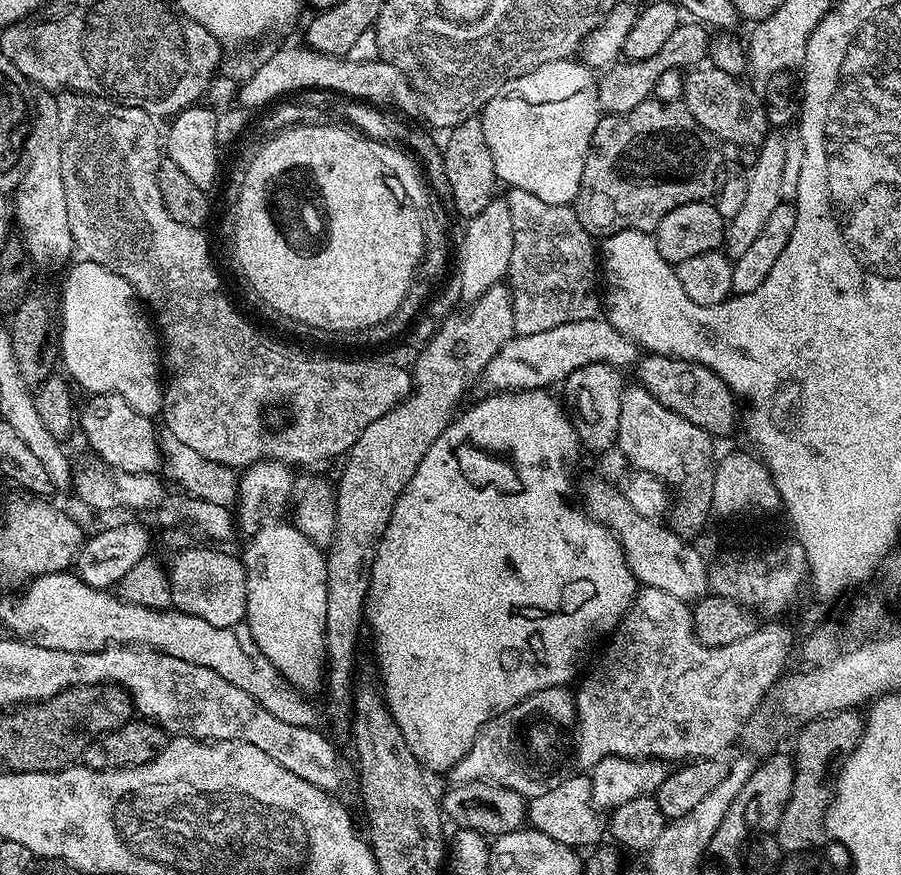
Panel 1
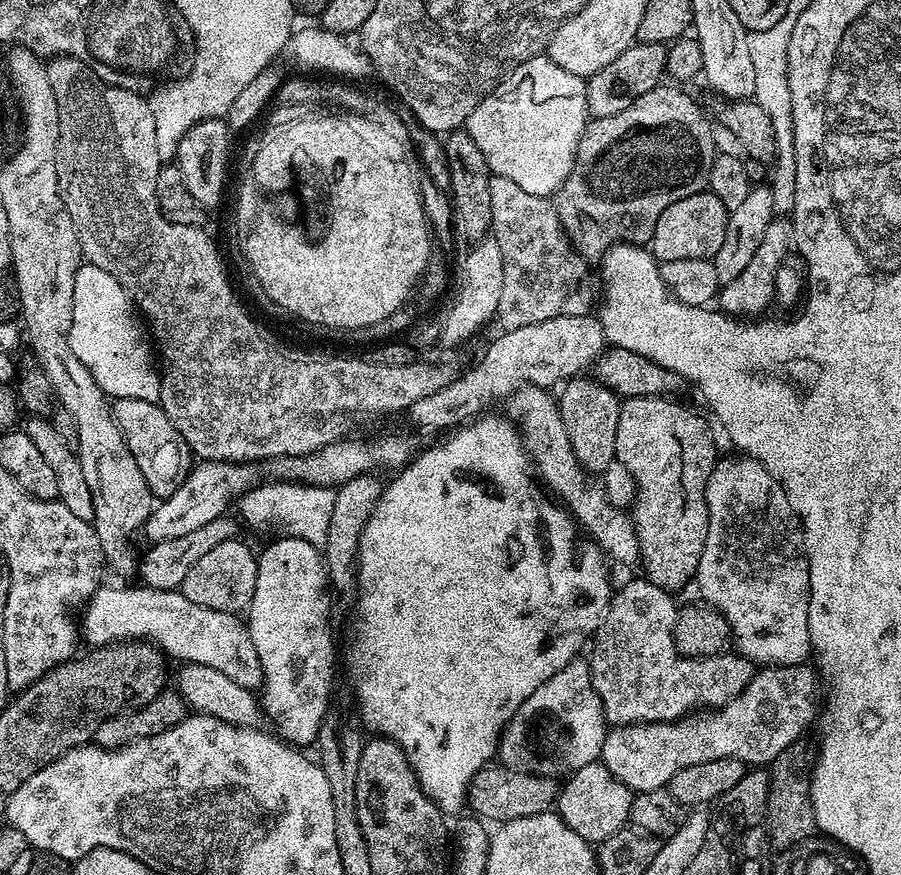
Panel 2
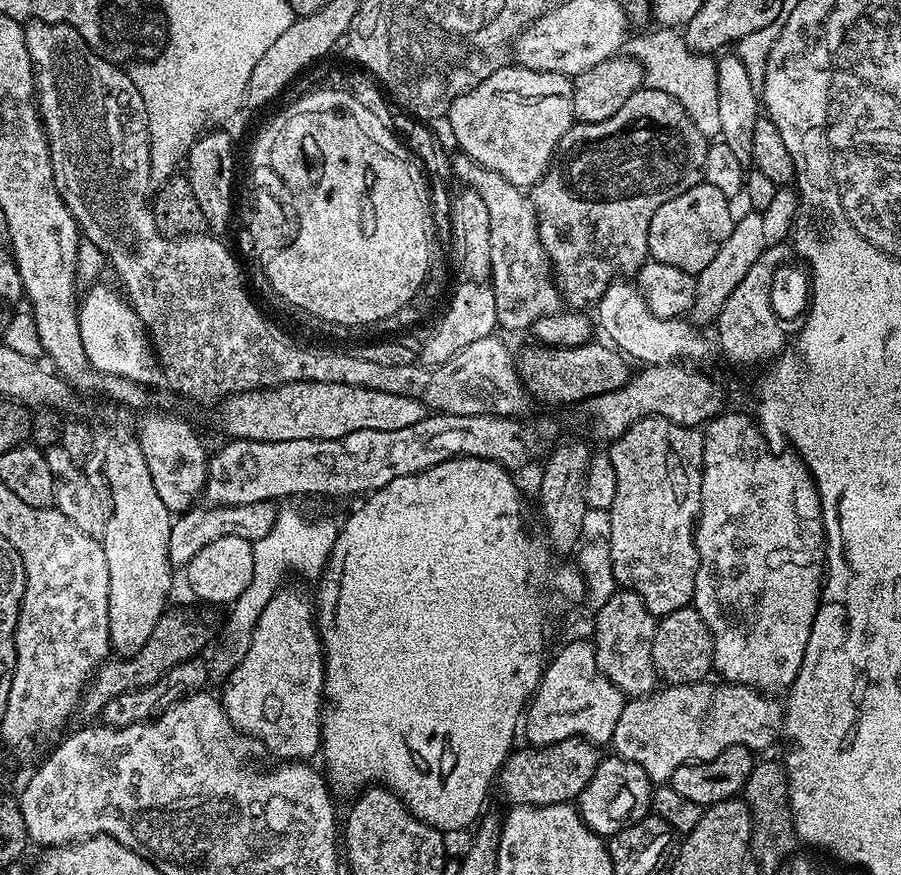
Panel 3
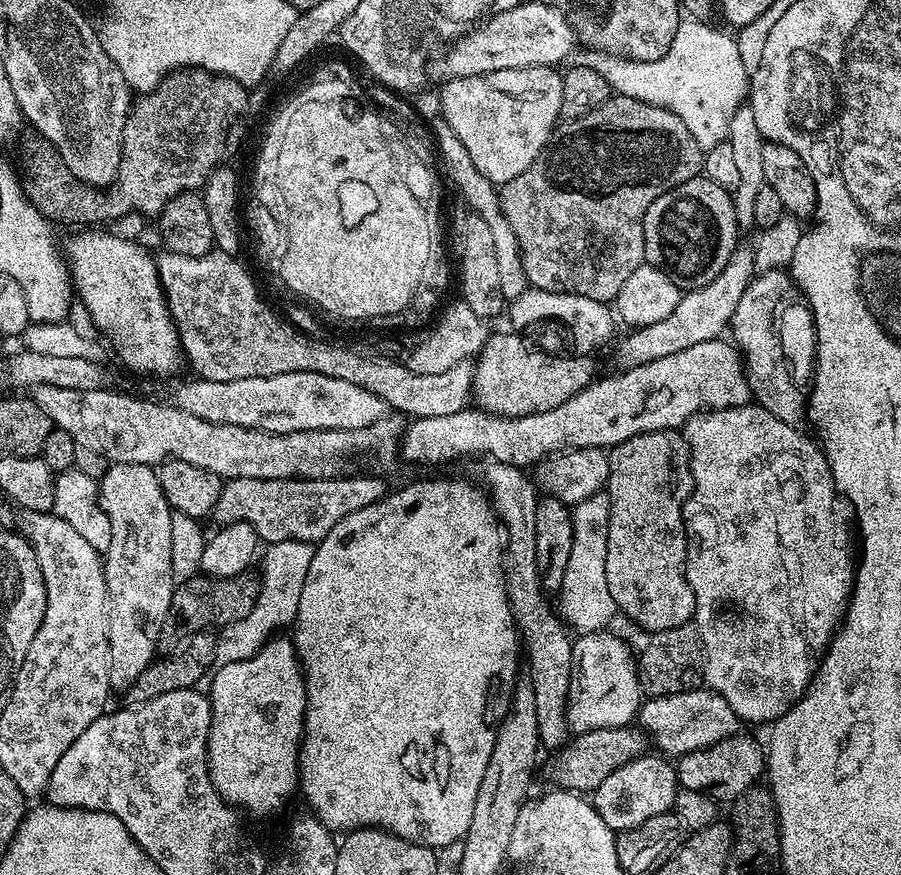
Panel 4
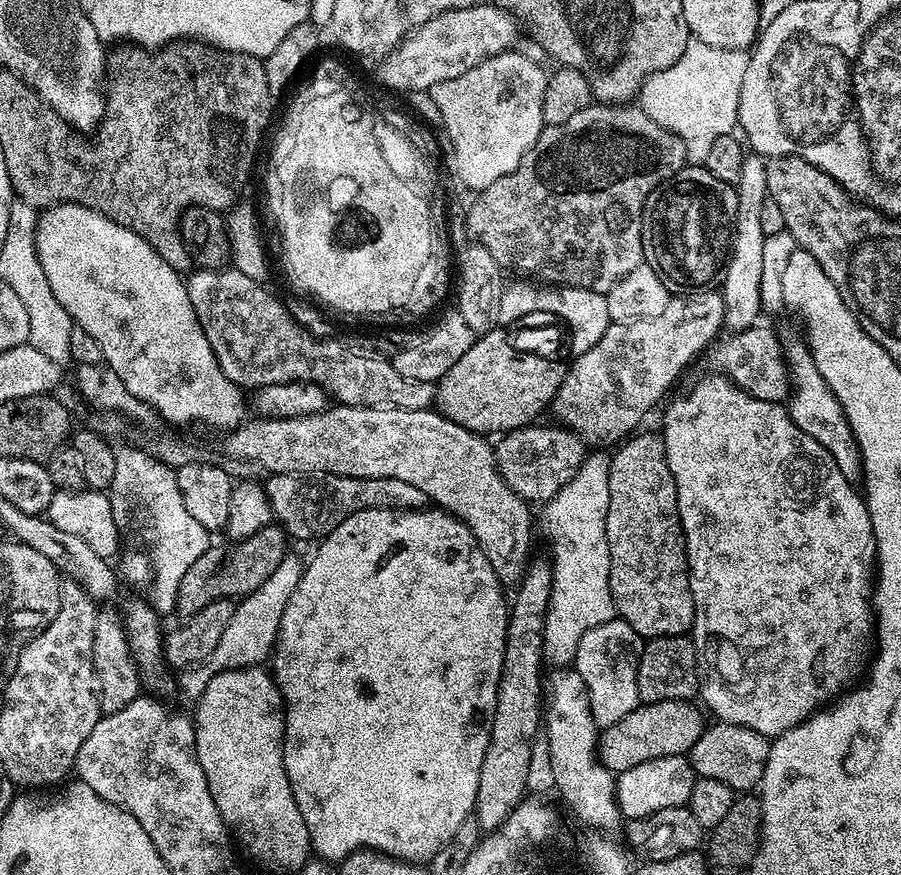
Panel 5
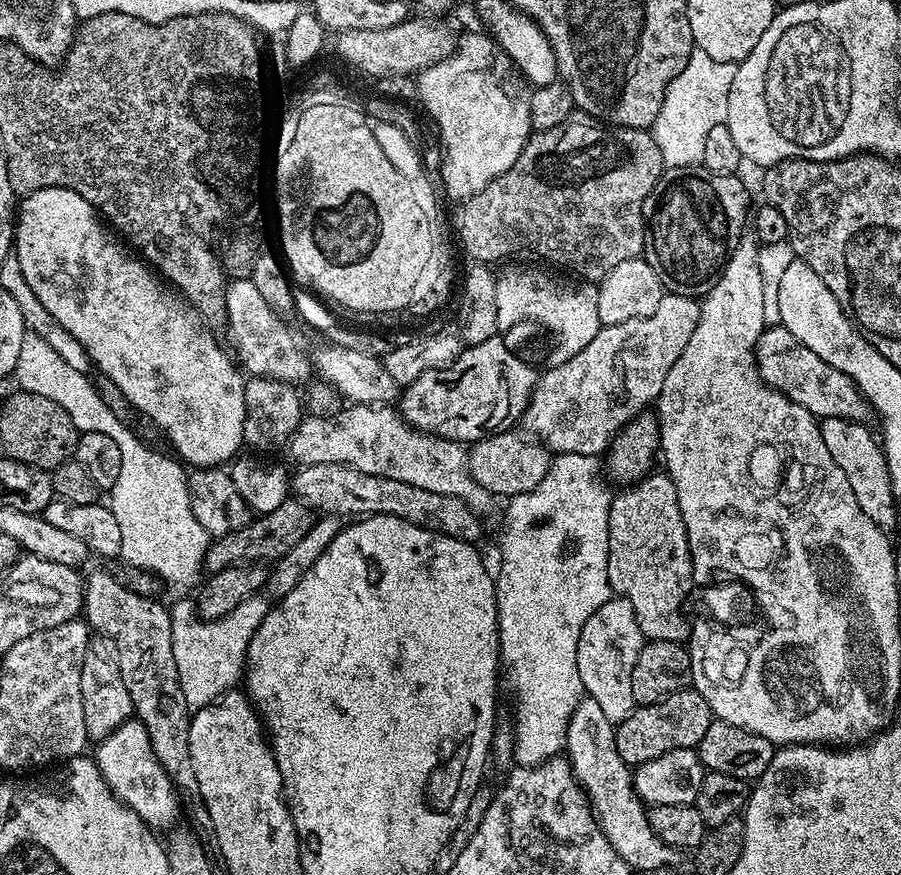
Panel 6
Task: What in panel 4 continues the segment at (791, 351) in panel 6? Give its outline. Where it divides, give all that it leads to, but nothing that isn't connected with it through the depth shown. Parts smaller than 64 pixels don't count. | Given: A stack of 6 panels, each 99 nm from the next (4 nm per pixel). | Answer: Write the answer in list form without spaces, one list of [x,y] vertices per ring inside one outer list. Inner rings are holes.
[[[724,338],[698,342],[686,350],[678,350],[666,358],[634,364],[623,369],[621,376],[604,376],[586,385],[581,392],[566,398],[562,406],[542,414],[525,416],[494,416],[475,406],[463,408],[458,414],[443,418],[416,418],[403,429],[398,449],[408,460],[452,460],[455,456],[484,456],[527,469],[537,462],[574,448],[603,448],[611,450],[615,444],[626,442],[640,432],[657,432],[663,428],[683,429],[691,416],[714,408],[737,408],[749,403],[748,378],[744,375],[744,358],[735,343]]]

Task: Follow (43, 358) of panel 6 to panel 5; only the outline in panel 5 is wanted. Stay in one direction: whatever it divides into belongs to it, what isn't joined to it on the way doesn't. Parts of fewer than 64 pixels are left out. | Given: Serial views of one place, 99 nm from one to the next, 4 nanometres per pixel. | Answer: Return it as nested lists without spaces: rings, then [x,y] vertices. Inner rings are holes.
[[[121,445],[115,447],[114,482],[109,491],[112,508],[118,518],[129,510],[130,502],[146,508],[151,536],[148,552],[153,563],[153,579],[150,584],[152,592],[148,598],[159,615],[172,614],[176,609],[178,585],[186,571],[211,547],[212,534],[187,513],[178,491],[175,469],[160,459],[155,459],[145,449]]]

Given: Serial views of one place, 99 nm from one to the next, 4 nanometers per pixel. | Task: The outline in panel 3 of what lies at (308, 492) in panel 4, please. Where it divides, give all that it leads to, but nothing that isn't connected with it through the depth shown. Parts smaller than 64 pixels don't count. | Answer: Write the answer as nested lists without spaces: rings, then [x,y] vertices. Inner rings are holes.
[[[270,500],[250,502],[249,504],[217,504],[215,506],[204,506],[199,512],[199,507],[193,506],[186,512],[181,512],[173,519],[170,530],[170,542],[168,543],[168,561],[174,566],[186,566],[202,550],[202,546],[210,546],[210,542],[218,542],[218,538],[237,536],[255,542],[258,538],[266,538],[270,534],[270,526],[276,521],[277,505]]]

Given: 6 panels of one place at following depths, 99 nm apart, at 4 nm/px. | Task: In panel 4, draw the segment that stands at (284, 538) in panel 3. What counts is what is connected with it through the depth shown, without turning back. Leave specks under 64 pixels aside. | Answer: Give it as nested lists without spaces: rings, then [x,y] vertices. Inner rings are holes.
[[[301,540],[278,542],[263,549],[258,571],[260,593],[254,602],[254,610],[250,610],[246,618],[225,624],[219,629],[216,638],[217,665],[242,662],[258,654],[267,640],[273,639],[287,624],[289,627],[295,621],[298,602],[302,598],[302,586],[306,586],[306,573],[310,571],[310,558],[314,558],[314,547]]]

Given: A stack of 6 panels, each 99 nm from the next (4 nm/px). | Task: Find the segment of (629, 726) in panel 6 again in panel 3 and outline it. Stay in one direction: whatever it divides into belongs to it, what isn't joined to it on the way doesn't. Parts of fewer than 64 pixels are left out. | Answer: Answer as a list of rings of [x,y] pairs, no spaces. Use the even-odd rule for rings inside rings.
[[[563,740],[557,744],[517,747],[504,761],[498,773],[498,788],[509,805],[533,804],[550,806],[575,801],[586,790],[586,782],[594,778],[602,752],[590,740]]]

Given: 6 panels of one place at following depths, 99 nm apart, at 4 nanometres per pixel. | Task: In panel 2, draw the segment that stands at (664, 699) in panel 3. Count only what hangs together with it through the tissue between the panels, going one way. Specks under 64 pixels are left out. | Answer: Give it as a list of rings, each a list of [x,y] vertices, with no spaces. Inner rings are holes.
[[[778,664],[775,666],[764,666],[753,675],[752,680],[744,687],[738,695],[736,695],[729,704],[723,704],[722,707],[715,710],[705,711],[703,714],[692,714],[687,718],[679,720],[669,720],[659,724],[621,724],[613,727],[611,730],[605,731],[604,741],[602,742],[602,750],[600,751],[600,760],[608,768],[608,773],[616,780],[621,780],[627,788],[632,789],[633,793],[649,792],[650,790],[658,790],[665,787],[670,782],[670,778],[674,778],[674,774],[678,770],[686,770],[686,766],[698,766],[698,762],[714,762],[714,758],[738,758],[746,766],[768,766],[773,760],[778,758],[778,754],[782,754],[782,750],[786,750],[786,746],[790,746],[793,742],[801,739],[808,728],[808,723],[815,721],[818,716],[818,700],[816,704],[816,695],[822,692],[822,684],[818,679],[818,672],[815,667],[803,664]]]

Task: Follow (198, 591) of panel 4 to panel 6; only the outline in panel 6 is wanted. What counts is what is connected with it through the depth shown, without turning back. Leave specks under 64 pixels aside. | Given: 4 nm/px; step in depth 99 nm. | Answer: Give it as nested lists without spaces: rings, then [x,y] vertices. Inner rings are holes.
[[[295,498],[286,499],[282,506],[274,506],[274,510],[249,520],[246,526],[242,526],[242,530],[215,537],[205,552],[203,567],[209,573],[213,573],[228,567],[231,563],[281,560],[298,542],[302,542],[302,538],[310,530],[313,519],[313,509],[307,504]]]

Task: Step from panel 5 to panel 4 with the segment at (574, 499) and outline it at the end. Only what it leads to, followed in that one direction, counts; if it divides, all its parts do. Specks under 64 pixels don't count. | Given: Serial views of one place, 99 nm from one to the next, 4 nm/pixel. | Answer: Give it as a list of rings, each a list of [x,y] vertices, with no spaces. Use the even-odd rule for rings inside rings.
[[[607,491],[595,492],[581,504],[571,509],[574,526],[574,546],[570,546],[570,563],[566,565],[566,578],[558,593],[558,612],[569,629],[577,628],[577,633],[599,632],[607,629],[612,615],[618,609],[614,598],[610,598],[610,586],[606,586],[606,538],[608,537]]]

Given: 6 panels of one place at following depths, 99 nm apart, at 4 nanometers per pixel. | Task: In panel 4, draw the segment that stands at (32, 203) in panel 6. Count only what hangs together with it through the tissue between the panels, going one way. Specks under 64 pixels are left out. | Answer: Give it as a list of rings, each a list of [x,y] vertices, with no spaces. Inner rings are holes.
[[[80,230],[77,236],[68,240],[66,263],[71,273],[71,285],[75,295],[84,303],[88,316],[112,339],[120,360],[132,372],[145,372],[148,376],[181,375],[180,367],[185,367],[184,349],[180,347],[180,335],[176,333],[176,323],[168,309],[164,297],[164,287],[160,284],[160,275],[156,261],[147,256],[138,245],[124,236],[115,236],[112,232],[100,230]]]

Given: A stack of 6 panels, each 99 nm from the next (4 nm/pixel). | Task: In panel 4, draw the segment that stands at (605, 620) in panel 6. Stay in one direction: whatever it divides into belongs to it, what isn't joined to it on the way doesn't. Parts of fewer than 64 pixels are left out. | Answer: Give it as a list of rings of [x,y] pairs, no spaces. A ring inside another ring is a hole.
[[[612,630],[586,632],[575,637],[572,645],[572,663],[574,665],[574,682],[568,691],[568,727],[579,734],[598,730],[599,728],[627,728],[637,719],[642,693],[640,690],[640,674],[638,660],[634,648]]]

